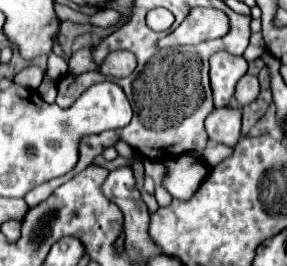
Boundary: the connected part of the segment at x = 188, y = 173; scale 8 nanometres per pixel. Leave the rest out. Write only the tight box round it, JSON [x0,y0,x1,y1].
[164,153,208,199]

